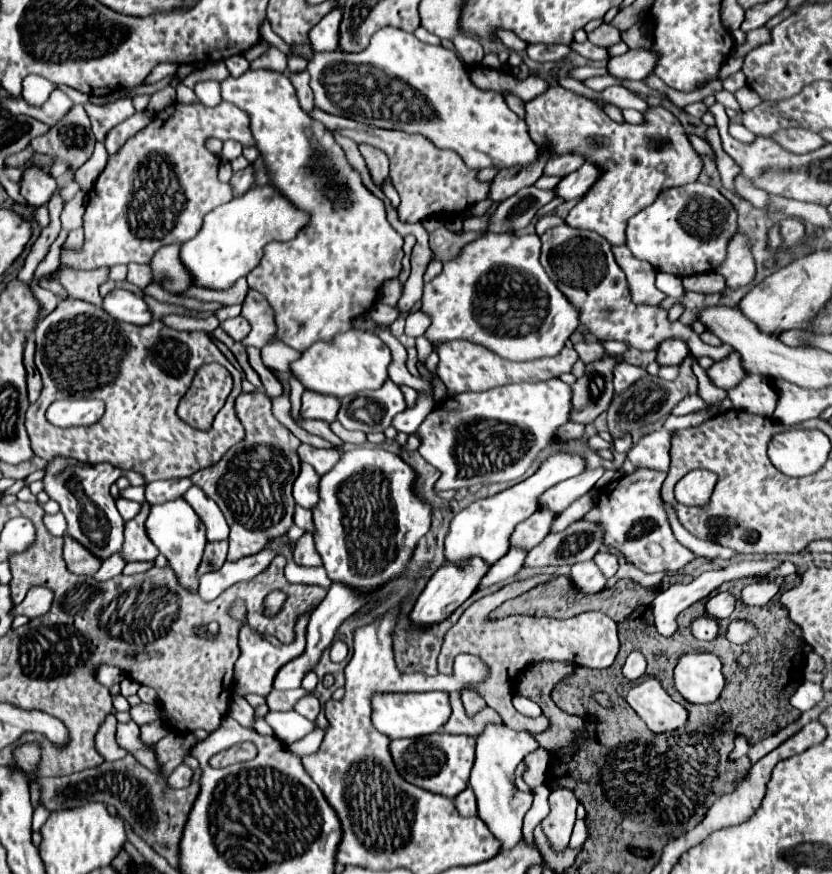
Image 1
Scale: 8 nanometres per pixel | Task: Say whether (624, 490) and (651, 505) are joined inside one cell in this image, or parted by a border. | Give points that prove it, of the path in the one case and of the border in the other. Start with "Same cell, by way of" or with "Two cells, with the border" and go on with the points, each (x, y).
Same cell, by way of (622, 492)

